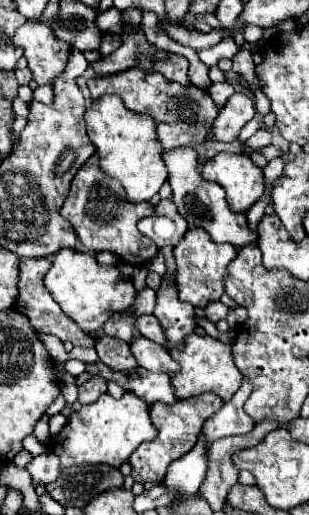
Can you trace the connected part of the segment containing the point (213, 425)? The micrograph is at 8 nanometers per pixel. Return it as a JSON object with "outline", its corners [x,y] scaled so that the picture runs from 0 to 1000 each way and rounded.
{"outline":[[[809,734],[783,738],[777,757],[757,765],[757,773],[744,781],[731,781],[686,812],[673,812],[660,819],[654,839],[667,843],[667,850],[680,858],[725,850],[725,847],[764,847],[764,843],[796,843],[822,831],[822,819],[803,812],[803,804],[790,800],[790,781],[816,761],[816,742]]]}

